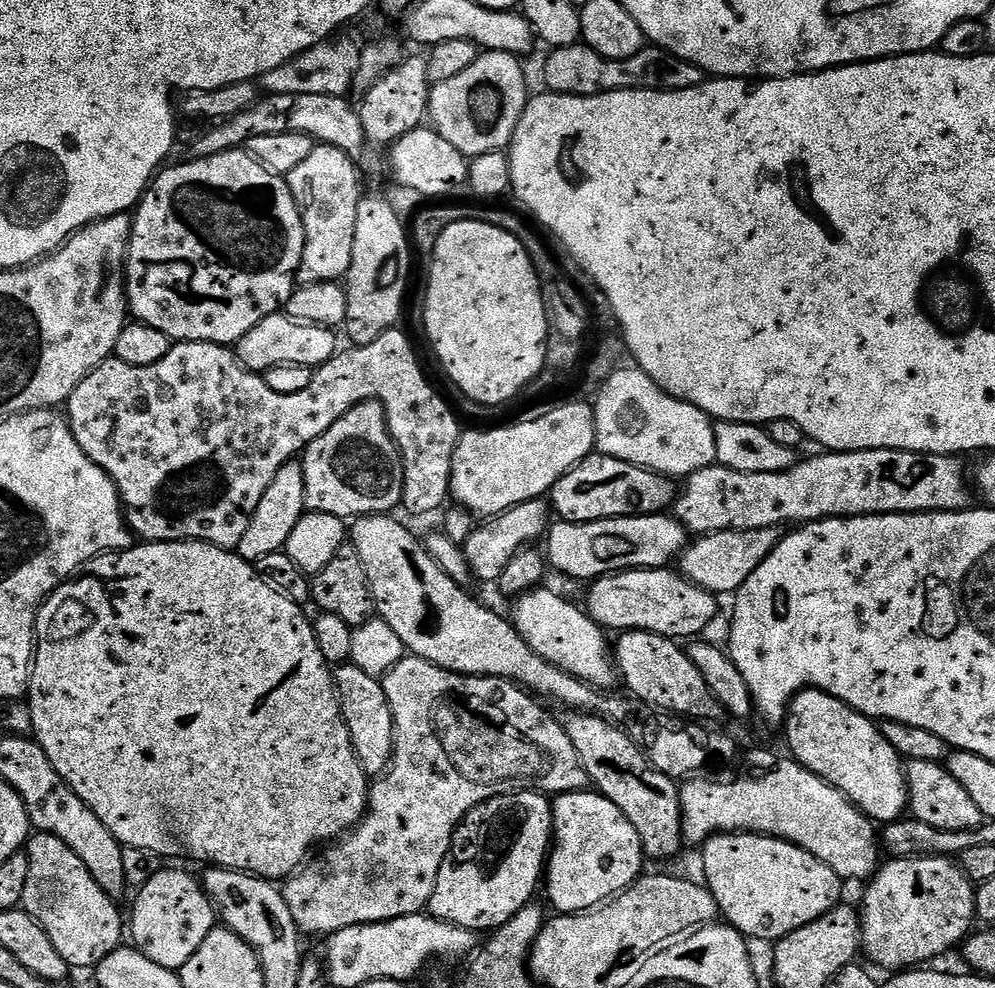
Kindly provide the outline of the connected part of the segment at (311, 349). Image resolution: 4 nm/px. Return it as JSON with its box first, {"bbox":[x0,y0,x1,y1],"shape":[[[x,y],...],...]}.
{"bbox":[234,311,336,374],"shape":[[[278,311],[273,316],[262,318],[262,322],[258,322],[258,326],[254,326],[254,330],[250,330],[250,334],[246,334],[235,345],[234,351],[245,368],[257,374],[269,372],[278,366],[306,366],[315,370],[336,355],[336,335],[333,329],[317,324],[303,324],[300,320],[292,320],[283,311]]]}

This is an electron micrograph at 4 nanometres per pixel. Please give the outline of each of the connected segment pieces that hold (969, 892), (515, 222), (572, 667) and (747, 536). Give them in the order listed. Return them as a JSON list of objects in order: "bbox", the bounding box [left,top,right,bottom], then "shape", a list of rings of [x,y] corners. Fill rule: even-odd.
[{"bbox":[860,856,976,970],"shape":[[[914,856],[910,860],[889,859],[877,867],[875,876],[867,881],[868,889],[864,892],[864,908],[860,912],[860,942],[863,955],[868,955],[880,968],[896,968],[892,970],[912,970],[917,966],[924,966],[927,960],[936,960],[943,952],[948,952],[952,947],[959,945],[973,931],[972,924],[976,920],[976,888],[969,880],[964,869],[955,859],[947,856]]]},{"bbox":[410,202,578,300],"shape":[[[432,202],[429,208],[424,208],[420,213],[417,214],[416,217],[413,218],[412,224],[410,220],[410,240],[414,245],[415,251],[417,253],[424,252],[424,254],[431,254],[434,250],[434,246],[438,242],[438,238],[442,234],[442,230],[446,230],[446,226],[454,226],[454,222],[462,222],[463,220],[477,220],[478,222],[486,222],[487,224],[493,224],[494,226],[498,226],[502,230],[506,230],[510,234],[514,234],[514,238],[518,238],[518,242],[522,242],[522,246],[526,246],[526,254],[530,254],[530,262],[534,266],[534,270],[538,274],[538,278],[540,279],[540,293],[542,294],[542,298],[544,300],[554,300],[552,296],[556,296],[556,294],[560,294],[560,296],[572,296],[575,292],[578,291],[576,284],[571,284],[570,281],[567,280],[566,277],[560,273],[560,268],[558,265],[552,261],[552,256],[548,253],[548,248],[543,244],[542,241],[536,237],[537,229],[535,227],[528,228],[528,224],[523,220],[520,216],[515,216],[512,212],[507,212],[504,208],[492,208],[496,206],[489,206],[484,202],[472,202],[476,204],[444,204],[448,202]]]},{"bbox":[510,586,618,690],"shape":[[[537,586],[523,596],[515,597],[510,613],[516,633],[523,638],[526,646],[534,650],[546,662],[558,666],[566,674],[576,676],[592,688],[612,690],[618,684],[618,673],[610,651],[610,640],[607,640],[605,629],[589,618],[587,611],[568,600],[563,600],[556,592],[545,586]]]},{"bbox":[678,528,782,594],"shape":[[[759,528],[758,530],[742,530],[741,532],[709,532],[693,539],[688,547],[678,557],[678,571],[699,588],[706,589],[713,594],[729,592],[735,594],[766,562],[766,558],[779,542],[782,532],[780,528]],[[680,564],[680,565],[679,565]]]}]

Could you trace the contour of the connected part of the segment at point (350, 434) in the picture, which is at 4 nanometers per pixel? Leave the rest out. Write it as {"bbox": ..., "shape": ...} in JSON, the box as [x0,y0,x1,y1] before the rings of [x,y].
{"bbox":[302,400,404,522],"shape":[[[376,400],[356,404],[326,434],[310,442],[302,453],[304,465],[304,506],[309,512],[334,514],[348,522],[361,516],[388,514],[399,509],[404,498],[404,467],[398,446],[388,433],[384,408]]]}

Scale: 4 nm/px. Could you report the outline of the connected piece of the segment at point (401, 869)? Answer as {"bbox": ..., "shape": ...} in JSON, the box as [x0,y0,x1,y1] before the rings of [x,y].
{"bbox":[282,654,590,938],"shape":[[[411,654],[405,655],[404,659],[385,672],[382,683],[390,704],[390,714],[394,716],[394,750],[388,770],[371,785],[367,811],[361,817],[359,824],[351,832],[331,841],[321,851],[325,852],[317,860],[309,859],[282,884],[286,906],[290,908],[290,914],[294,916],[294,922],[301,933],[307,935],[309,932],[312,936],[327,938],[338,930],[346,930],[346,926],[386,922],[390,918],[406,918],[410,914],[424,912],[434,894],[434,886],[438,882],[438,870],[442,870],[442,862],[452,849],[452,835],[456,833],[456,827],[464,820],[467,812],[474,810],[479,804],[485,804],[490,798],[505,796],[511,792],[543,792],[545,794],[582,792],[590,784],[586,770],[574,750],[574,742],[570,742],[563,723],[559,719],[555,720],[550,713],[543,712],[535,704],[537,701],[519,684],[514,684],[510,680],[499,680],[497,676],[463,676],[434,666]]]}

